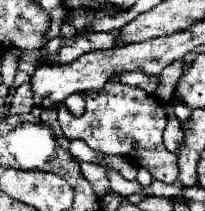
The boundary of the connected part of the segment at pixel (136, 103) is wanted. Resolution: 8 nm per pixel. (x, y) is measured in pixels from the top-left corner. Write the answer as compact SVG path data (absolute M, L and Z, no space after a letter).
M119 74L109 78L109 82L101 90L85 92L85 112L79 118L73 116L65 104L57 106L63 134L69 140L83 140L87 146L101 154L131 156L141 168L147 168L155 180L167 184L175 182L179 176L177 156L163 144L163 130L167 124L165 110L161 108L161 104L157 104L157 98L141 88L119 82L117 76Z

